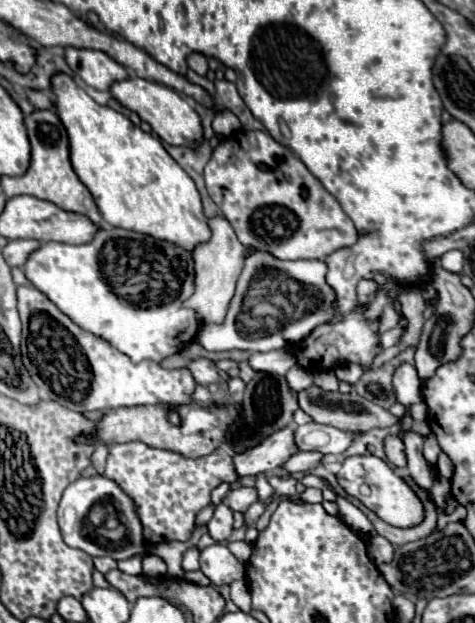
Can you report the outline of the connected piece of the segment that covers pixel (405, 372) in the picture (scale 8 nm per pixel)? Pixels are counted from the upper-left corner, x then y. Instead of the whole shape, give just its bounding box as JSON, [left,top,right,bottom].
[393,362,421,406]

